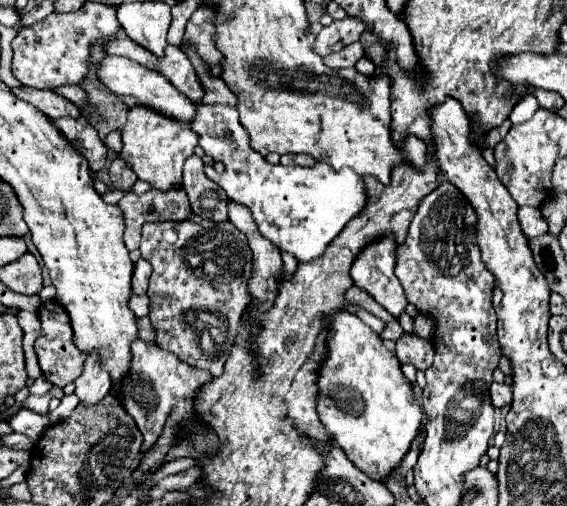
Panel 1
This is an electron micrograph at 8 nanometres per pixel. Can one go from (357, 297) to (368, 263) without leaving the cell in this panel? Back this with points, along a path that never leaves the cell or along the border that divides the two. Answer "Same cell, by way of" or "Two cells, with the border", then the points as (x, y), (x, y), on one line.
Two cells, with the border (353, 285), (371, 294), (374, 300), (386, 308), (390, 314), (400, 318)

